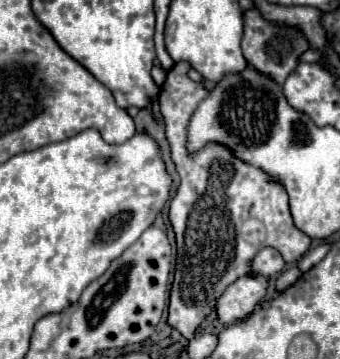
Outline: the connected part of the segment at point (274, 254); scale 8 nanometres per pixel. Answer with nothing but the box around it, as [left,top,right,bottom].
[249,247,285,279]

